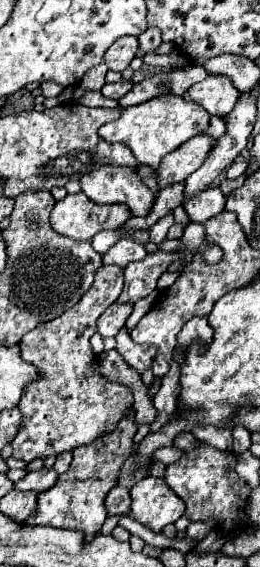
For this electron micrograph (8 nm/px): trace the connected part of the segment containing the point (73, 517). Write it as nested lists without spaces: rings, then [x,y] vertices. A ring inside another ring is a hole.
[[[130,407],[124,413],[124,417],[118,421],[118,427],[114,427],[114,431],[98,437],[88,447],[72,451],[74,459],[70,471],[62,473],[58,477],[58,483],[54,483],[50,491],[38,493],[38,509],[36,515],[26,521],[28,525],[54,525],[62,529],[76,529],[76,531],[84,531],[84,535],[90,535],[90,539],[94,537],[94,533],[100,531],[102,523],[108,517],[104,509],[104,499],[108,491],[116,485],[120,465],[132,453],[132,439],[138,431],[138,423],[134,415],[136,411],[134,407]]]

